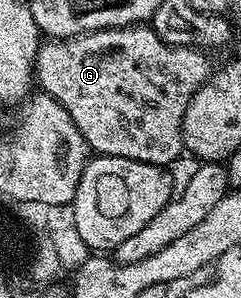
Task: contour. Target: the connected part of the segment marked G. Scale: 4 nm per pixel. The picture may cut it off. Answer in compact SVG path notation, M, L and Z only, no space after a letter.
M151 25L111 27L101 31L87 31L85 35L75 35L72 39L48 39L41 42L40 52L36 54L34 60L34 79L43 94L54 97L54 101L58 101L58 105L62 105L62 109L66 109L66 113L70 113L78 133L82 133L84 142L96 155L126 157L130 161L142 161L167 168L176 158L185 154L182 121L186 117L186 109L190 105L194 93L198 93L198 89L213 73L214 64L208 59L211 58L205 52L196 50L195 47L175 47L162 41L162 37L158 37L158 33Z

